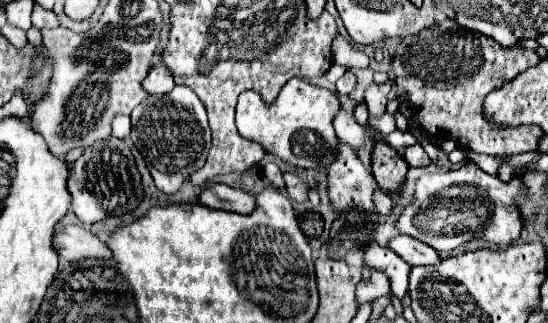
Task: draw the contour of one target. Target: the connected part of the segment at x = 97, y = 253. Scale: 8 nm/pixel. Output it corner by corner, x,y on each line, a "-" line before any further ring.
57,226
53,242
57,254
67,262
79,262
85,258
111,260
109,246
97,234
81,226

